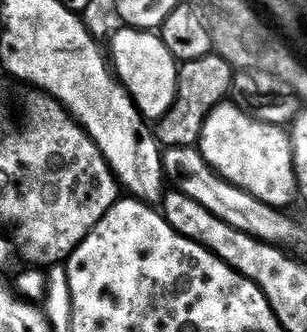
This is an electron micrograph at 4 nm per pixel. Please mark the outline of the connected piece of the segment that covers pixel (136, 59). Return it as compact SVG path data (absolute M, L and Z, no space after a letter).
M123 26L118 33L112 35L110 46L110 63L116 78L132 94L136 108L144 114L145 119L159 121L174 105L180 76L178 61L170 53L170 49L166 49L159 34L151 30Z

